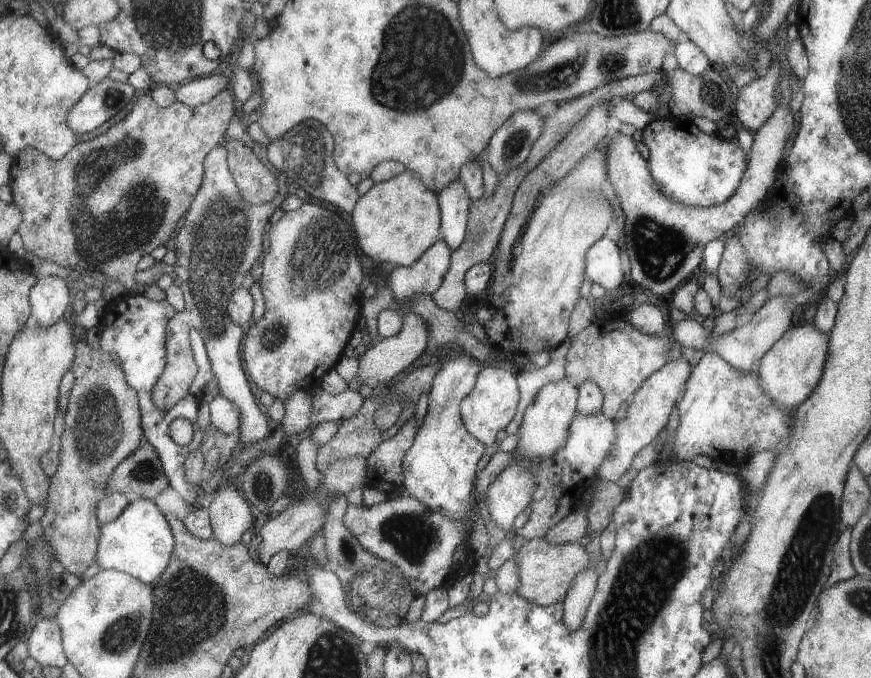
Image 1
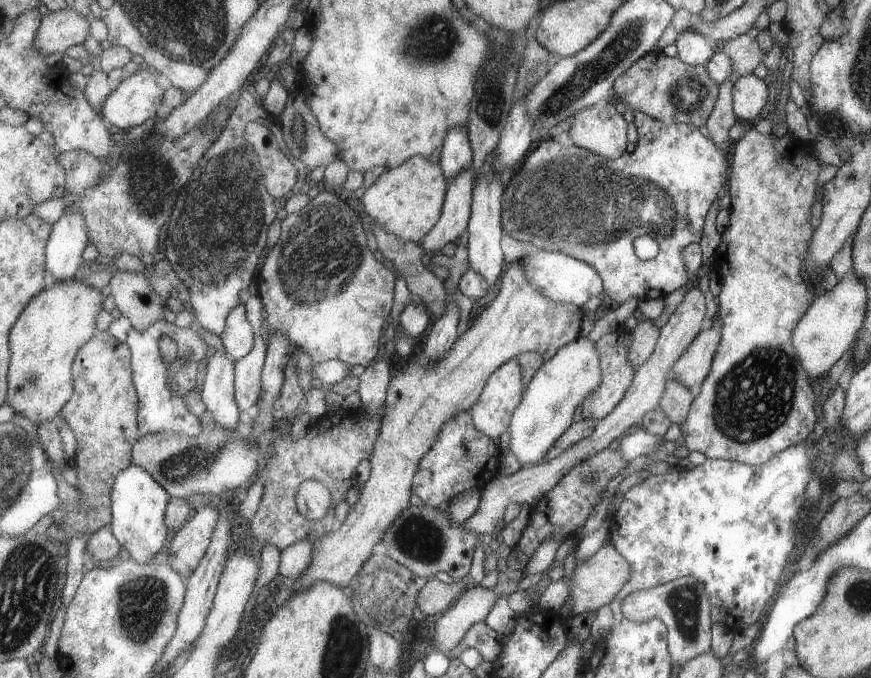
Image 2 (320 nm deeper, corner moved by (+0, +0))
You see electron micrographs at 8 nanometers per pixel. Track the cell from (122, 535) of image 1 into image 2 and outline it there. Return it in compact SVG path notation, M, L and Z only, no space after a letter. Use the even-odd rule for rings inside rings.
M132 464L117 475L112 490L113 520L110 526L122 548L138 563L147 563L168 545L172 535L166 523L166 510L172 500L170 492L142 466Z

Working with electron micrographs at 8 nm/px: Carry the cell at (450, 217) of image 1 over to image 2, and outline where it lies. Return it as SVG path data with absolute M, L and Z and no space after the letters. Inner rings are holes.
M451 128L445 146L440 165L448 180L457 176L467 167L474 166L474 152L469 140L468 128Z

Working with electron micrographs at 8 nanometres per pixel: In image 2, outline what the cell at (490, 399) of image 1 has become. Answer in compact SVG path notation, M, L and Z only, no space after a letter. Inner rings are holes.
M515 358L506 360L486 380L480 399L470 410L479 432L491 439L508 430L509 416L521 400L523 392L522 370Z

